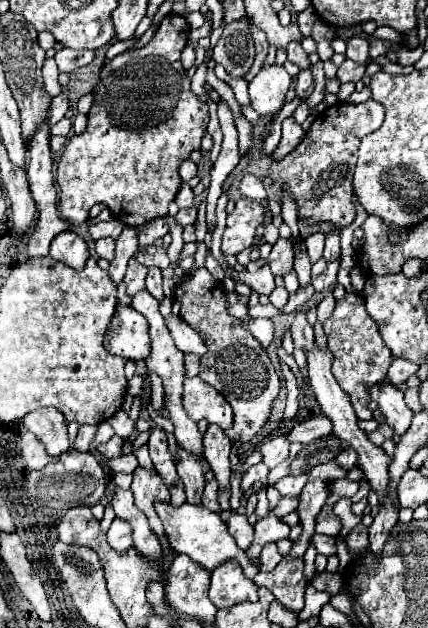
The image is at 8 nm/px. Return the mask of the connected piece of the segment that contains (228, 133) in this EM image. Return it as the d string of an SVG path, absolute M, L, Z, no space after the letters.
M224 101L218 103L218 119L220 119L220 127L224 133L224 141L222 141L222 151L220 157L214 163L212 169L212 177L210 177L210 187L208 187L208 205L206 205L206 219L208 219L208 227L214 229L216 217L214 217L214 209L216 209L216 201L222 195L222 183L228 177L228 173L236 167L236 163L240 161L238 155L238 133L234 127L234 117L228 109L228 105Z

